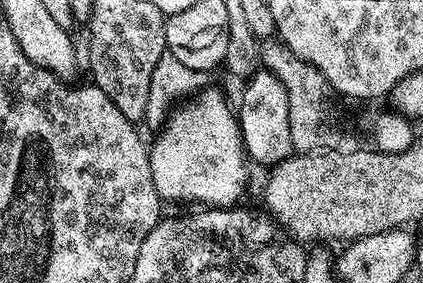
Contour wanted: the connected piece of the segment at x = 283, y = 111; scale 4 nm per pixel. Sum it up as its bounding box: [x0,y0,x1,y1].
[238,69,294,169]

